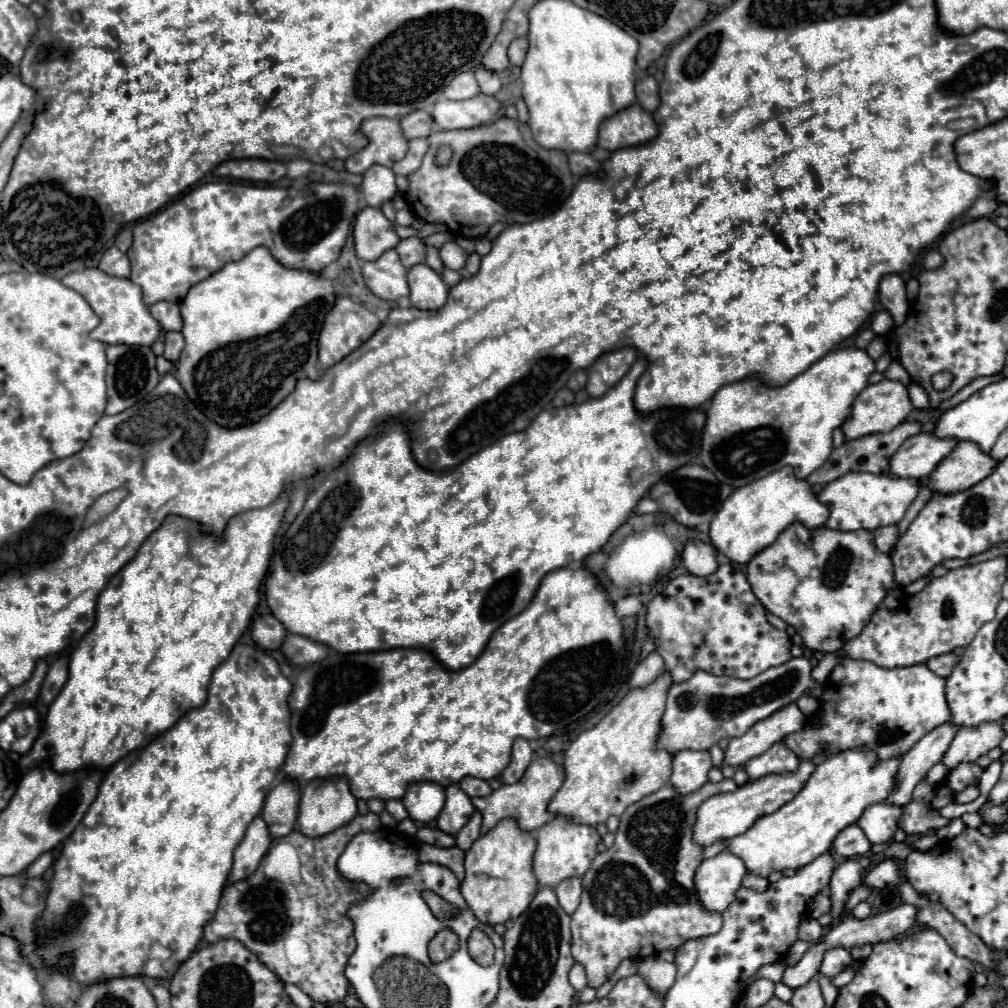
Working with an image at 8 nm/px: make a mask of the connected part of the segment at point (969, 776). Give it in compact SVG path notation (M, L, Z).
M961 764L957 770L947 774L945 786L949 786L953 792L961 792L967 784L979 782L979 776L981 776L981 768L977 768L975 764Z

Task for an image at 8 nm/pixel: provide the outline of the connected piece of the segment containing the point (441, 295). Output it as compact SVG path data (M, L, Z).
M415 264L407 270L407 280L411 288L411 304L421 310L441 308L447 300L447 284L441 276L427 264Z

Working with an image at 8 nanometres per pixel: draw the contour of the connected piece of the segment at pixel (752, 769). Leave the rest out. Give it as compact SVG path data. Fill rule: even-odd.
M777 742L761 756L751 758L745 764L745 772L749 774L749 782L755 782L769 774L793 774L797 766L799 758L783 742Z

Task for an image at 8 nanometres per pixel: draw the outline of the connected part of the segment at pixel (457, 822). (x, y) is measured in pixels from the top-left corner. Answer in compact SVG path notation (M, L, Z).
M455 784L447 786L445 794L447 794L447 800L445 800L441 814L437 816L437 826L439 826L439 830L443 830L447 834L457 834L459 828L463 828L463 824L467 824L467 820L475 812L475 808L473 808L469 796Z

